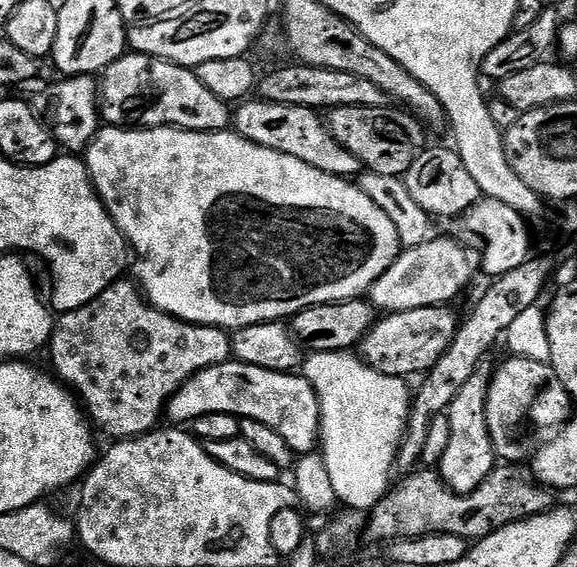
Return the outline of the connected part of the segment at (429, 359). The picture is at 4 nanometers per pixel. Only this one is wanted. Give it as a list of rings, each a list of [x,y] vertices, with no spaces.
[[[449,305],[407,309],[378,318],[359,345],[360,358],[371,365],[371,369],[379,369],[379,373],[387,373],[391,377],[405,379],[409,375],[424,376],[443,357],[456,337],[459,316],[453,309]]]

